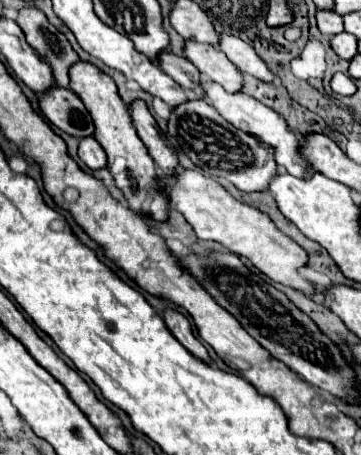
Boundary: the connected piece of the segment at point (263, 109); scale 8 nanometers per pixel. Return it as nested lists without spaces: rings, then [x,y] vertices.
[[[201,78],[201,88],[205,92],[205,100],[227,120],[231,122],[235,128],[253,134],[255,138],[259,138],[261,142],[269,144],[275,148],[275,160],[279,164],[281,170],[293,174],[293,176],[307,176],[309,164],[299,156],[299,138],[293,130],[289,130],[287,122],[283,120],[283,116],[279,116],[273,108],[261,104],[259,100],[243,94],[243,92],[225,92],[219,84],[213,84],[209,78]]]

